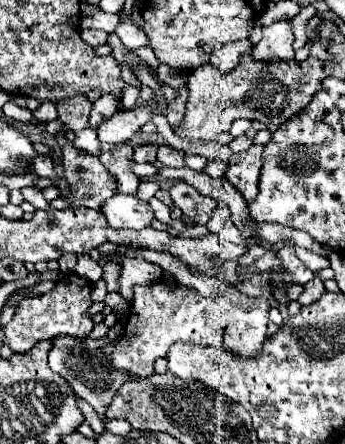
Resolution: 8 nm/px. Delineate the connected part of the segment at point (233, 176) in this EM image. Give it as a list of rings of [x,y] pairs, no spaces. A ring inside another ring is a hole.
[[[253,145],[243,153],[233,153],[229,159],[227,179],[245,197],[245,201],[253,201],[259,191],[257,183],[261,171],[261,153],[263,145]]]

